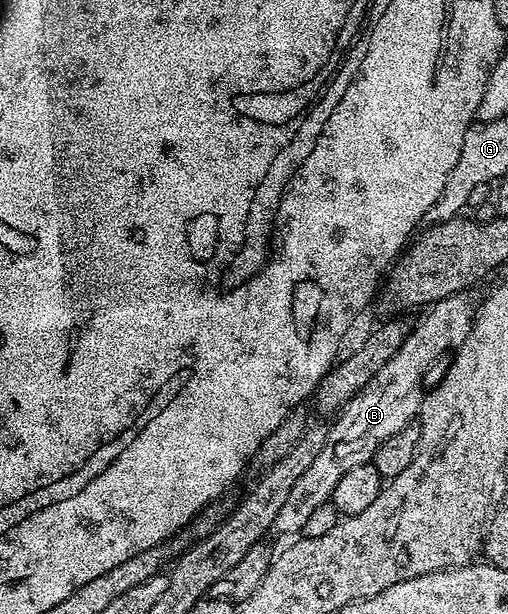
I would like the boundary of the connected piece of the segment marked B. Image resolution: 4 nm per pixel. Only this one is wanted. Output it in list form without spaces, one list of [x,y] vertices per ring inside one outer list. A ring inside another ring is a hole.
[[[470,291],[458,292],[449,298],[441,298],[435,304],[426,309],[427,312],[412,327],[411,333],[405,338],[405,342],[381,366],[381,370],[373,376],[367,385],[352,398],[342,411],[334,417],[335,422],[330,425],[329,438],[325,438],[325,446],[317,458],[313,458],[309,470],[297,478],[293,490],[289,490],[289,498],[281,506],[281,514],[277,514],[274,531],[302,533],[305,521],[317,510],[317,506],[330,501],[337,482],[353,466],[372,463],[381,446],[381,442],[397,430],[405,430],[407,424],[412,423],[418,417],[419,408],[423,404],[425,387],[423,379],[427,371],[448,354],[454,353],[455,349],[469,338],[469,330],[475,321],[477,300],[471,297]]]

